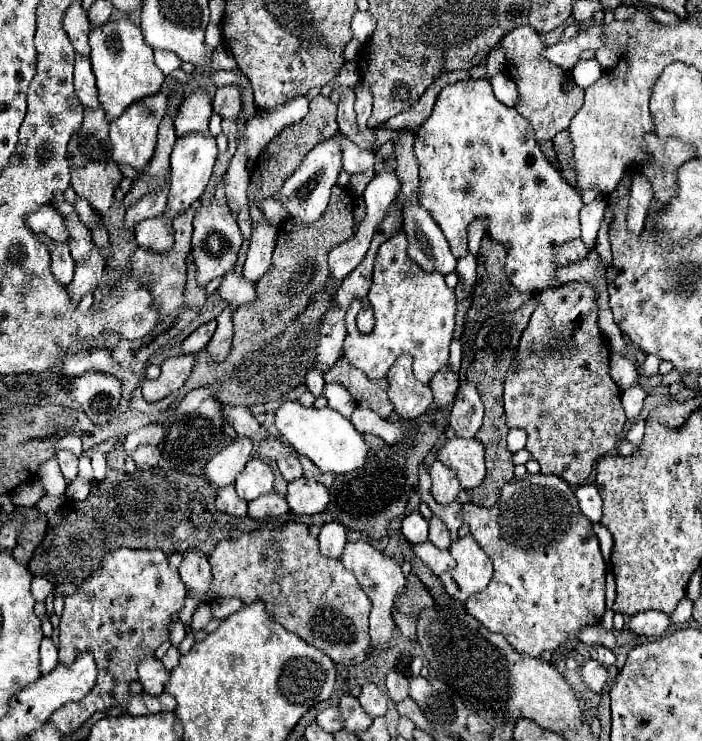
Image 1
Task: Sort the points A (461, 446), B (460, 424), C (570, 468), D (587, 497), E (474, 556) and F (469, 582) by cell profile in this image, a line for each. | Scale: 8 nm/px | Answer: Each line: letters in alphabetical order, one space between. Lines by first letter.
A
B
C
D
E F

